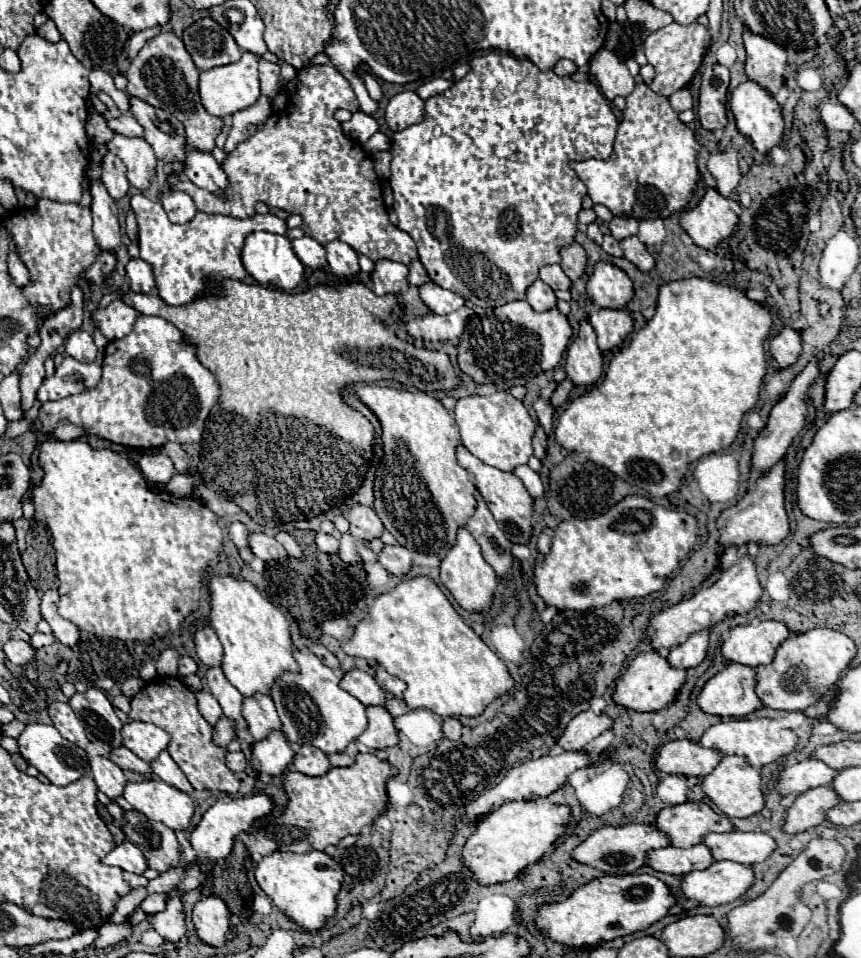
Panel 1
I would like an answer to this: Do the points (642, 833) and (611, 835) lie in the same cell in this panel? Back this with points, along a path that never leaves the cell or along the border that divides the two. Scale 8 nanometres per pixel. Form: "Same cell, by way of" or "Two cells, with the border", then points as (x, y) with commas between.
Same cell, by way of (623, 842)

